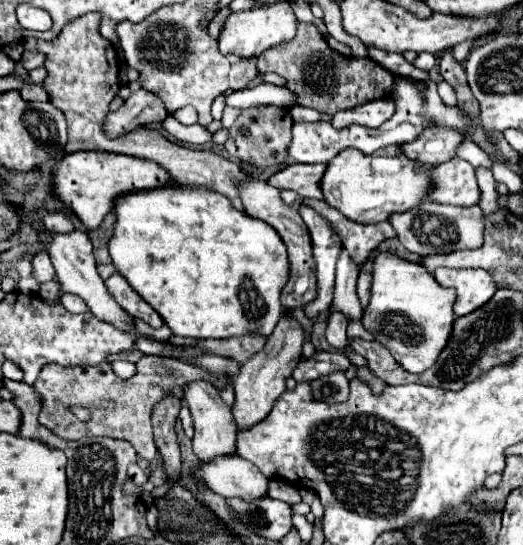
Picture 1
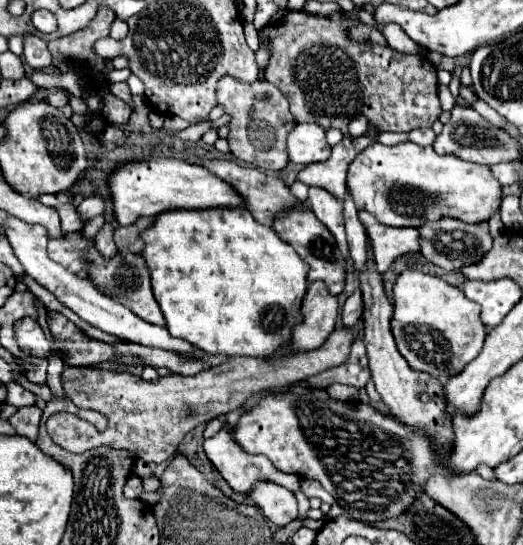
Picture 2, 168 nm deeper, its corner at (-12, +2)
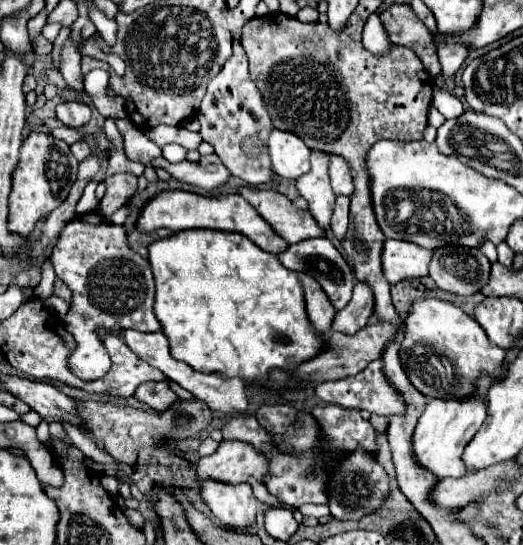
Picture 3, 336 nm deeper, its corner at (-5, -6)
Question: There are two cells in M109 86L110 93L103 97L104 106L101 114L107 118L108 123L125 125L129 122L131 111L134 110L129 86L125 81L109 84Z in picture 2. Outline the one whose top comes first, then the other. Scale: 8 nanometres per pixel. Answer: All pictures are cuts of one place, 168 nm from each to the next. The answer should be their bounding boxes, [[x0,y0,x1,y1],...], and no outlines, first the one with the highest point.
[[109,82,134,111],[101,93,131,126]]

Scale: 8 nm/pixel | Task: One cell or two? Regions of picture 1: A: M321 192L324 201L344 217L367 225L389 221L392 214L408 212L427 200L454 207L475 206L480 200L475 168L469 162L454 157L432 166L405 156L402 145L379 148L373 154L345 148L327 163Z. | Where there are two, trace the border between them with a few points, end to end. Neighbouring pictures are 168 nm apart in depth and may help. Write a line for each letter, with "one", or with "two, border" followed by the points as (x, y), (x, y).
A: two, border (436, 165), (429, 174), (432, 188), (427, 194), (428, 199)

